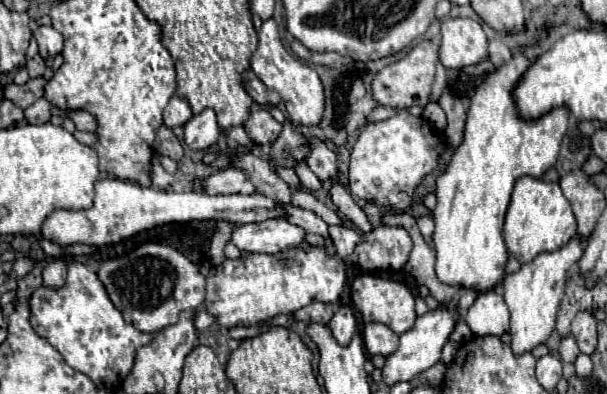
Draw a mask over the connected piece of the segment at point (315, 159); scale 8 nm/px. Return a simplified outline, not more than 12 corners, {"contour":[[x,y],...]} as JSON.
{"contour":[[309,137],[309,169],[327,181],[337,175],[337,155]]}

